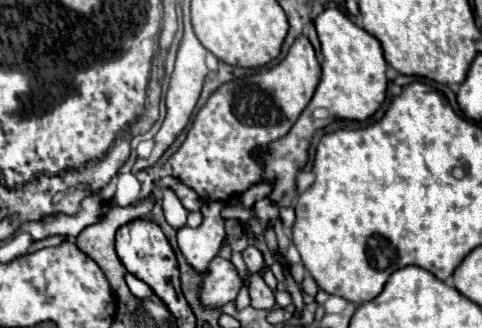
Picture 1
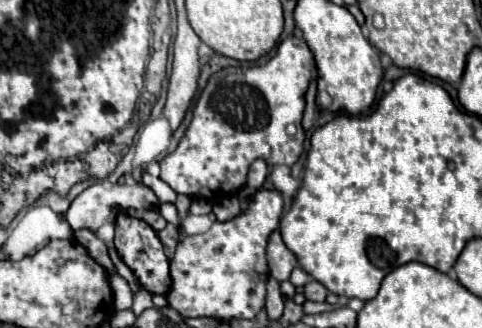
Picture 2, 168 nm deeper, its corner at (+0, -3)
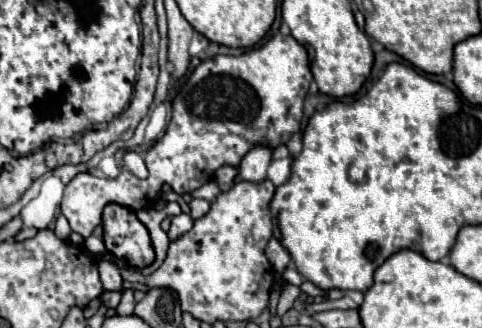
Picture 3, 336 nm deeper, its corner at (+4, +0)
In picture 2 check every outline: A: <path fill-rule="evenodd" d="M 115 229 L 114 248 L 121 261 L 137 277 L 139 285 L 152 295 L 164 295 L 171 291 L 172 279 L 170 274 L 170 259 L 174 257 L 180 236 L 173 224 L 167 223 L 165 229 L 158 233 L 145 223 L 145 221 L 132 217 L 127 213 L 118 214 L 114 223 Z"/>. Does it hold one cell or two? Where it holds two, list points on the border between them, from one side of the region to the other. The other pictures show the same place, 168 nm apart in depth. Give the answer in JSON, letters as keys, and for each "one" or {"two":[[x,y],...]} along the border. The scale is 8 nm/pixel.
{"A":{"two":[[157,233],[156,235],[164,246],[164,252],[169,259]]}}

